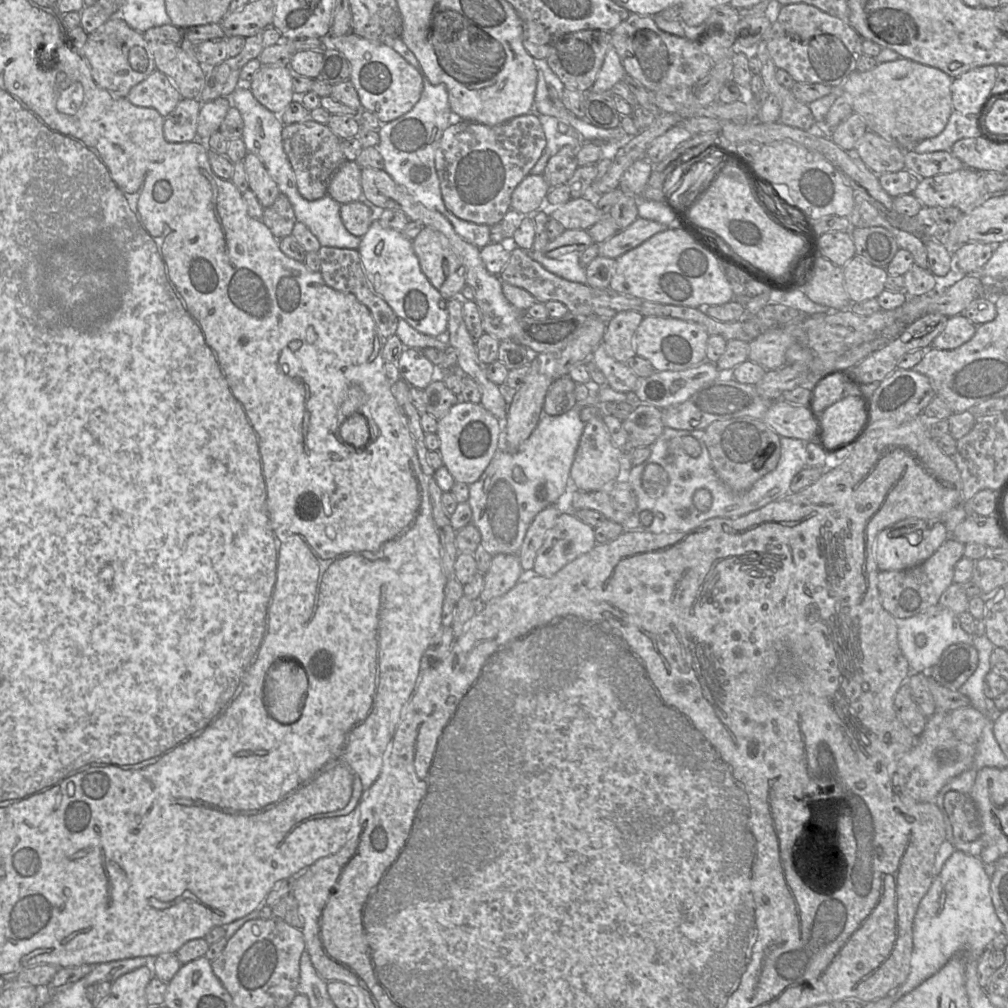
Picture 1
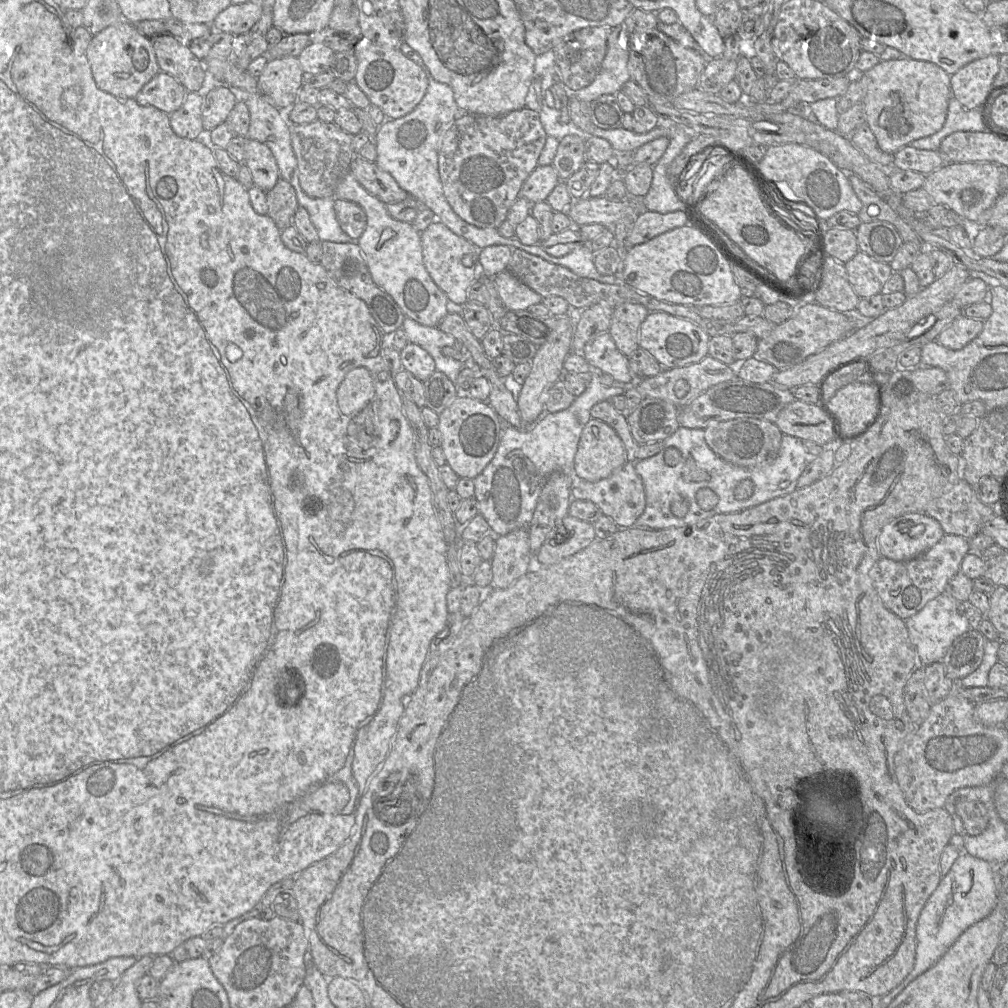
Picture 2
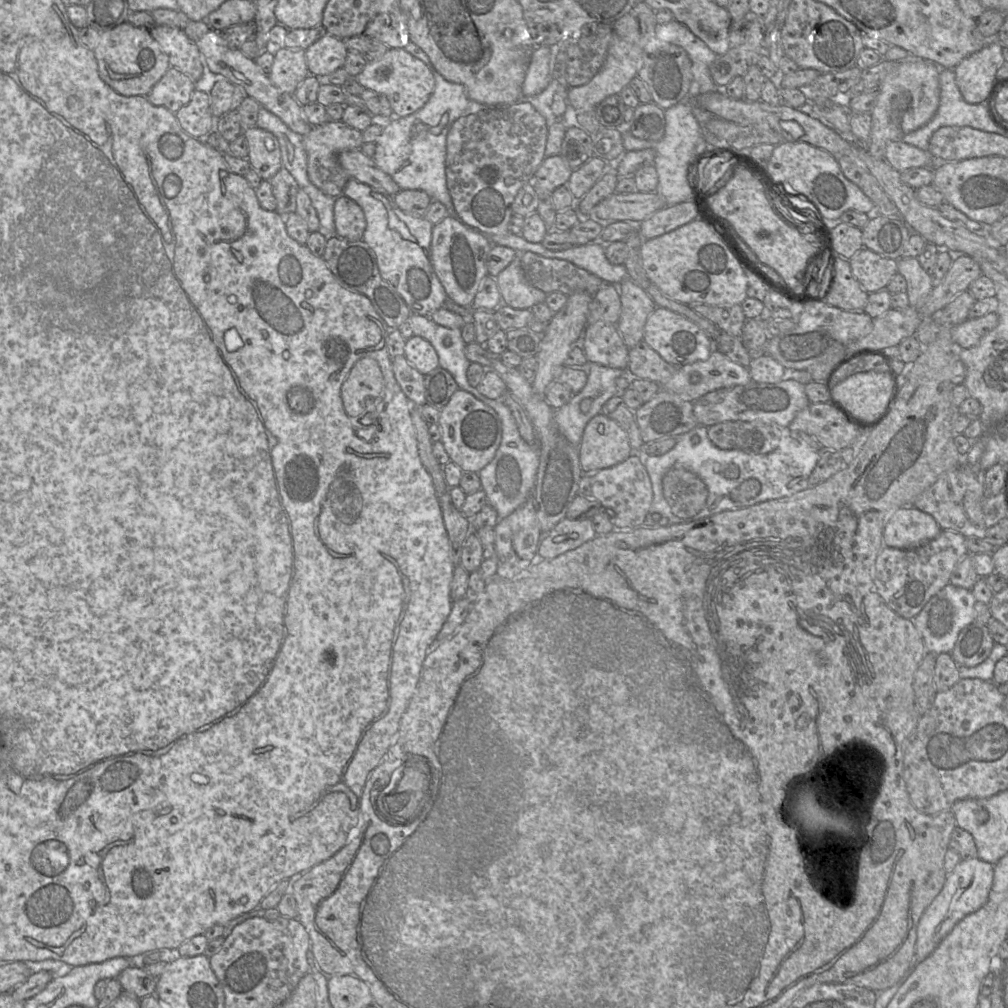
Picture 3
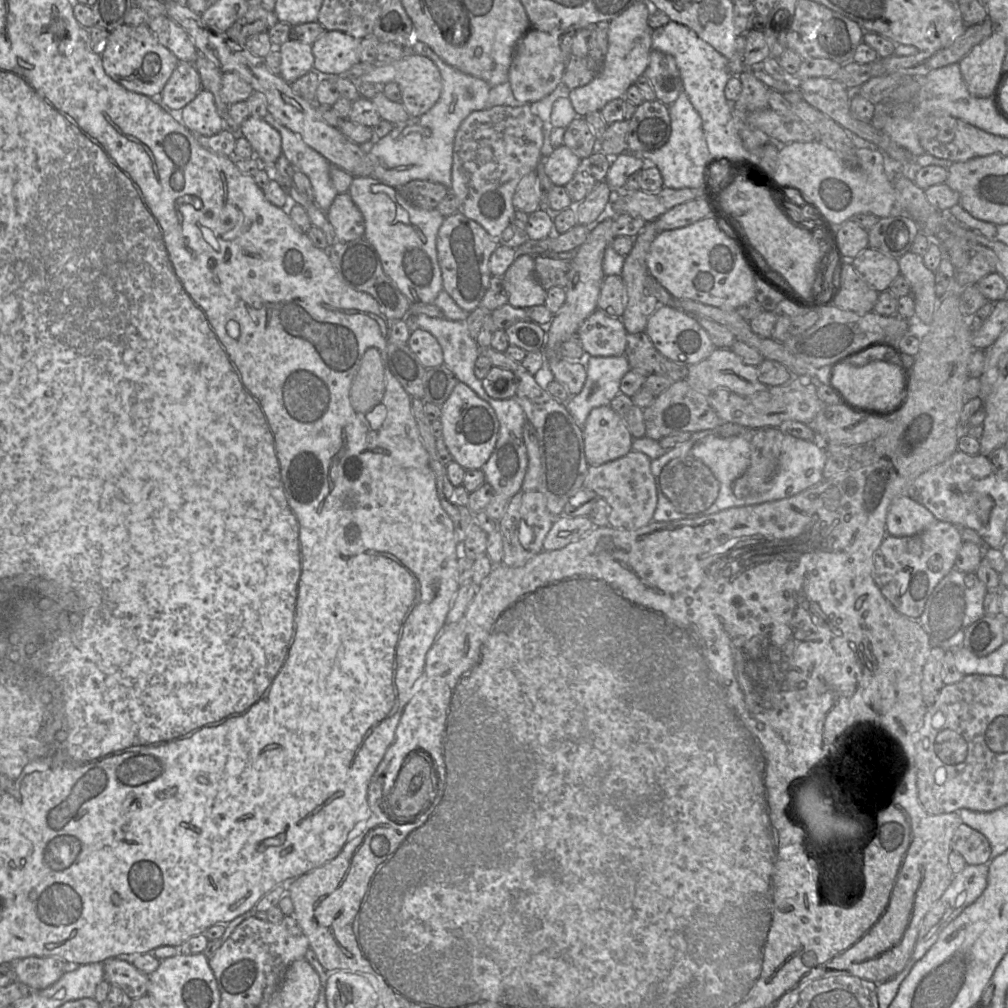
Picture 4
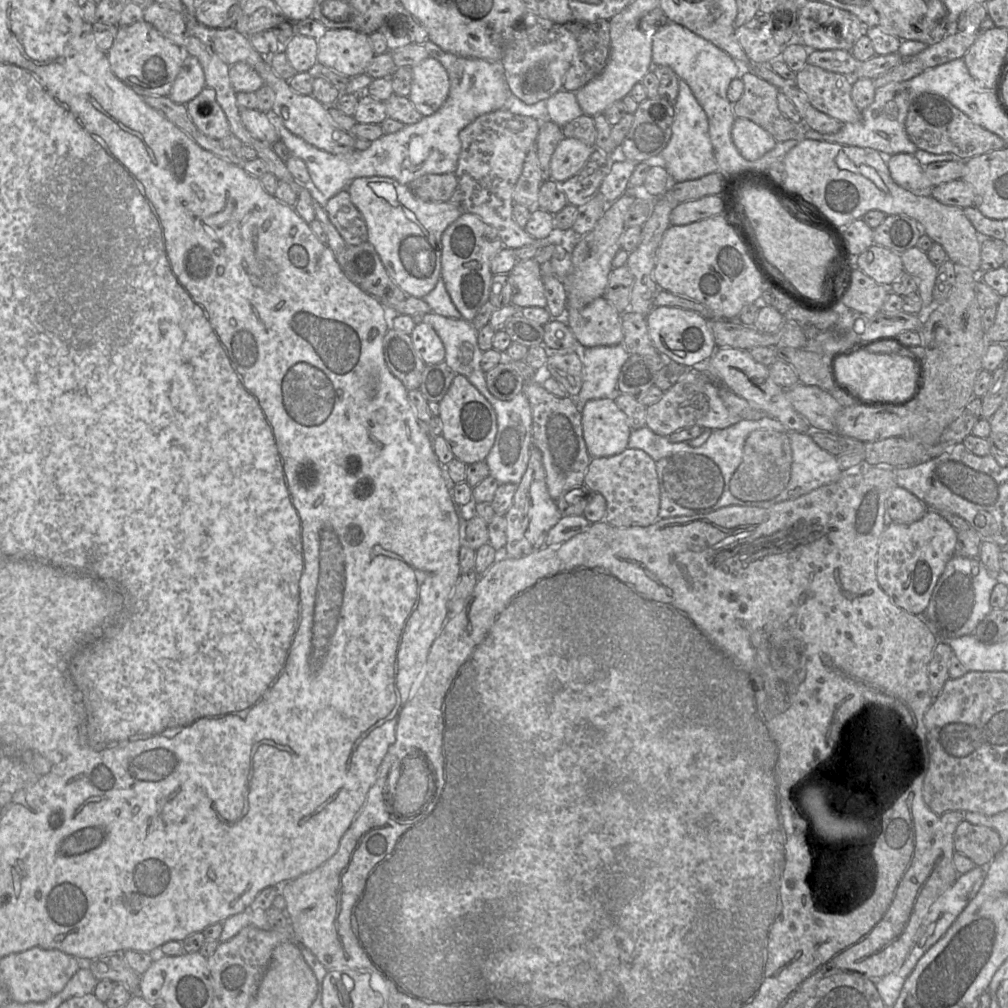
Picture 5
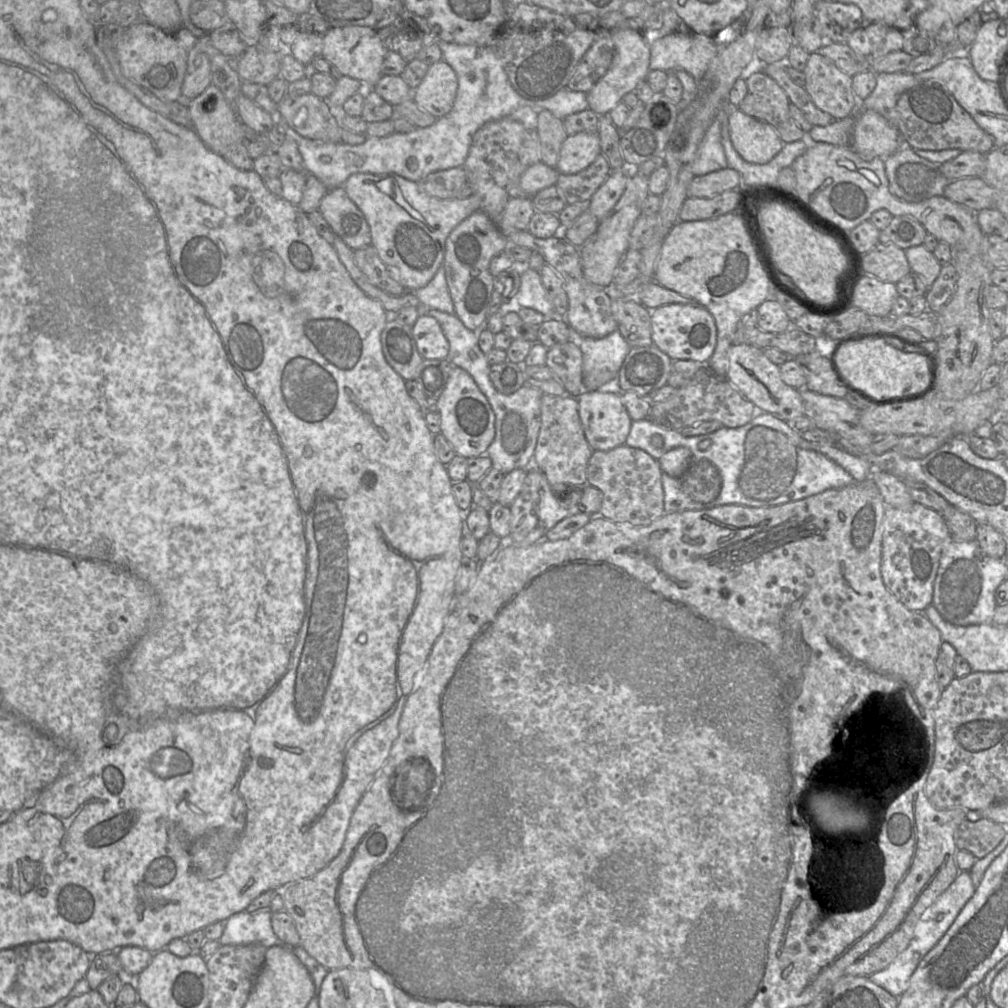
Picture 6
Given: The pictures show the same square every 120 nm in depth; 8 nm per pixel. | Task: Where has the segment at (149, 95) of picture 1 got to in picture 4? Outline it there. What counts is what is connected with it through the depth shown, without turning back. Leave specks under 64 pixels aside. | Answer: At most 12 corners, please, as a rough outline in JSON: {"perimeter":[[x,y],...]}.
{"perimeter":[[179,61],[157,100],[180,113],[201,89],[194,64]]}

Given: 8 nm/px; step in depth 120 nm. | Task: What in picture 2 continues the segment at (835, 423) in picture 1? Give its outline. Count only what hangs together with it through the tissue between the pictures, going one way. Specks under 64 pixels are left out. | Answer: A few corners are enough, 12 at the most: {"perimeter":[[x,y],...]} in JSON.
{"perimeter":[[851,383],[828,400],[838,435],[858,434],[876,412],[876,388]]}

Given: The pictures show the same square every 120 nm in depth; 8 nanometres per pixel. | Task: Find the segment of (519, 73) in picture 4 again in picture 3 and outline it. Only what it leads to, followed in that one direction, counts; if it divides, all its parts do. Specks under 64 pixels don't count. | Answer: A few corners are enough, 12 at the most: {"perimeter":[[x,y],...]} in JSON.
{"perimeter":[[535,47],[523,97],[541,93],[552,79],[550,47]]}

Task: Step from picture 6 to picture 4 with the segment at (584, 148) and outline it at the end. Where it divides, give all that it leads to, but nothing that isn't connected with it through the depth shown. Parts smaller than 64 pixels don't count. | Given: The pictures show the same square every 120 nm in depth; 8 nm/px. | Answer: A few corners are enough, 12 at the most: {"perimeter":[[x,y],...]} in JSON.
{"perimeter":[[562,144],[544,157],[553,185],[565,186],[581,159]]}

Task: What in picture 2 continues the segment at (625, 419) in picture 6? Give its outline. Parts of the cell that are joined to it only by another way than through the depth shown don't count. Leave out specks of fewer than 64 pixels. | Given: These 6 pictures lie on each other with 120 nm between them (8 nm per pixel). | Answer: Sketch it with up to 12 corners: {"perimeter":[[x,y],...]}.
{"perimeter":[[590,419],[574,458],[575,479],[596,482],[626,462],[615,430]]}

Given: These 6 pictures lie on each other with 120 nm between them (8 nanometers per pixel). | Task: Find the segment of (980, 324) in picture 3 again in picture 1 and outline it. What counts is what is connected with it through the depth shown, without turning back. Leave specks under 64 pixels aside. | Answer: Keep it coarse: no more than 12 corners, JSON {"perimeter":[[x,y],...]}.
{"perimeter":[[958,314],[947,319],[931,347],[953,350],[977,326]]}

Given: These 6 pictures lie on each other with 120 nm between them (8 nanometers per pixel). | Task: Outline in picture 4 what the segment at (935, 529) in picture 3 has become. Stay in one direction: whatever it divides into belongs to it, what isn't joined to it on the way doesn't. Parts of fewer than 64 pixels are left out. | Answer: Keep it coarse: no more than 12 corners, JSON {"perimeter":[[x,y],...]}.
{"perimeter":[[907,495],[890,505],[891,536],[922,532],[937,519]]}

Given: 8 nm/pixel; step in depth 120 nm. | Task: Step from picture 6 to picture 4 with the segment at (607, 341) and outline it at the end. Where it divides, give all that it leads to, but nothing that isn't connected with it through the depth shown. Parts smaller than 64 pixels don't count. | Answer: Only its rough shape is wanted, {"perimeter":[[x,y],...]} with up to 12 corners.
{"perimeter":[[626,355],[586,356],[578,395],[565,402],[584,428],[610,405],[631,369]]}

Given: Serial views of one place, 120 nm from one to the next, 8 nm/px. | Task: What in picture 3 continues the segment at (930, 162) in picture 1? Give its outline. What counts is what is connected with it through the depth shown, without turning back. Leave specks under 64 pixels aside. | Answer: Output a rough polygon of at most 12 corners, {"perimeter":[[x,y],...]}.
{"perimeter":[[891,141],[885,161],[899,172],[927,167],[933,156],[903,141]]}

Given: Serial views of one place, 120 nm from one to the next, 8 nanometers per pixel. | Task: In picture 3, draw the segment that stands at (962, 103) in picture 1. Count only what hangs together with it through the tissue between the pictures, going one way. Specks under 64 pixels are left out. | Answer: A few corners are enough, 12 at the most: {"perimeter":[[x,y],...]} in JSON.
{"perimeter":[[993,40],[954,68],[966,102],[984,103],[1003,63]]}

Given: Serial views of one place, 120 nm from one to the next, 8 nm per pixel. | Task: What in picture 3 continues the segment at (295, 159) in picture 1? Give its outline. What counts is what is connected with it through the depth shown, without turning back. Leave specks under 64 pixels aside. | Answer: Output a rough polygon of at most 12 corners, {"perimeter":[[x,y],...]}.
{"perimeter":[[341,120],[302,136],[311,183],[343,195],[351,177],[338,155],[360,149],[362,132]]}

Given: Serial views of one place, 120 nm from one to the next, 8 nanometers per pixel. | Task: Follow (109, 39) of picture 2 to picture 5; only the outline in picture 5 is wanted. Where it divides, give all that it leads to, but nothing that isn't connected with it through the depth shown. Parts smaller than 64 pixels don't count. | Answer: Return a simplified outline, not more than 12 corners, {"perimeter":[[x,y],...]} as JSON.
{"perimeter":[[143,20],[107,52],[140,96],[168,96],[185,55]]}

